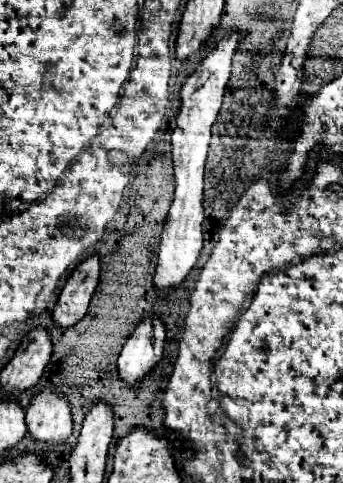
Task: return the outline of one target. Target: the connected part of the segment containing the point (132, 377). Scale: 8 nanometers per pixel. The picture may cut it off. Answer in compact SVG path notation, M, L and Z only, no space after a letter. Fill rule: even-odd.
M160 315L146 317L138 323L138 327L128 337L118 357L120 377L128 385L142 381L144 375L150 373L152 367L160 363L164 353L164 339L166 339L166 325L160 319Z

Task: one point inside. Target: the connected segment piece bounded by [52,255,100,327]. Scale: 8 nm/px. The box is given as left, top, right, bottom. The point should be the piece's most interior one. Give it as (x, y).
(73, 301)

